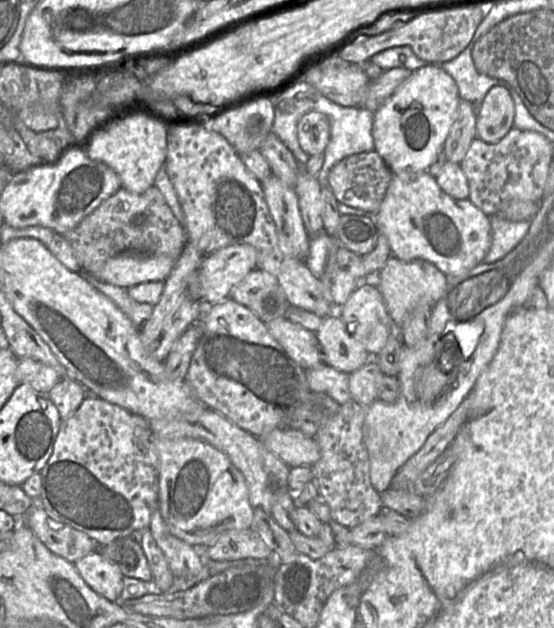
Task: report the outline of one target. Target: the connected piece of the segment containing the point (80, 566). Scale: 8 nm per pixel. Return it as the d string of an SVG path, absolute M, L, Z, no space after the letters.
M98 551L74 562L79 575L87 585L110 602L119 602L124 576L120 569Z

